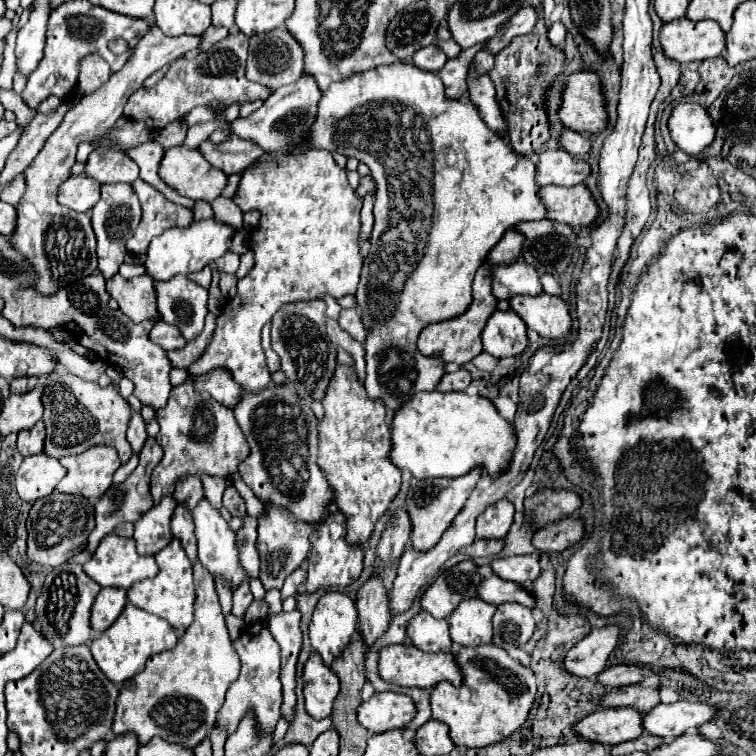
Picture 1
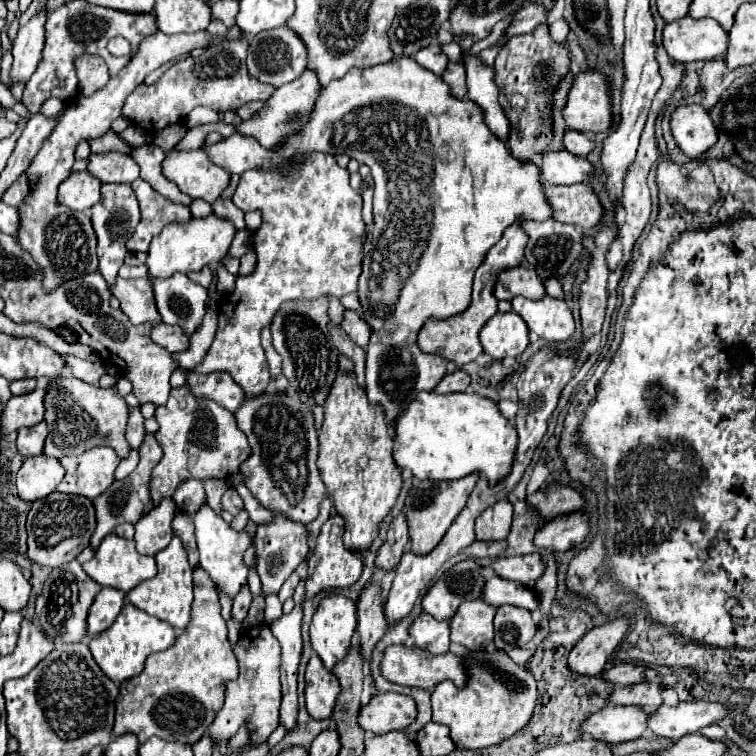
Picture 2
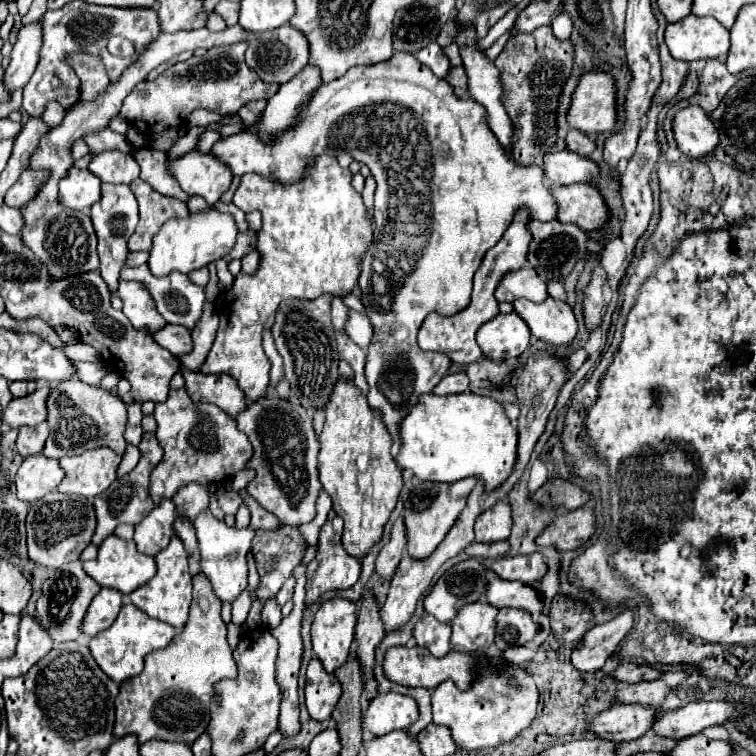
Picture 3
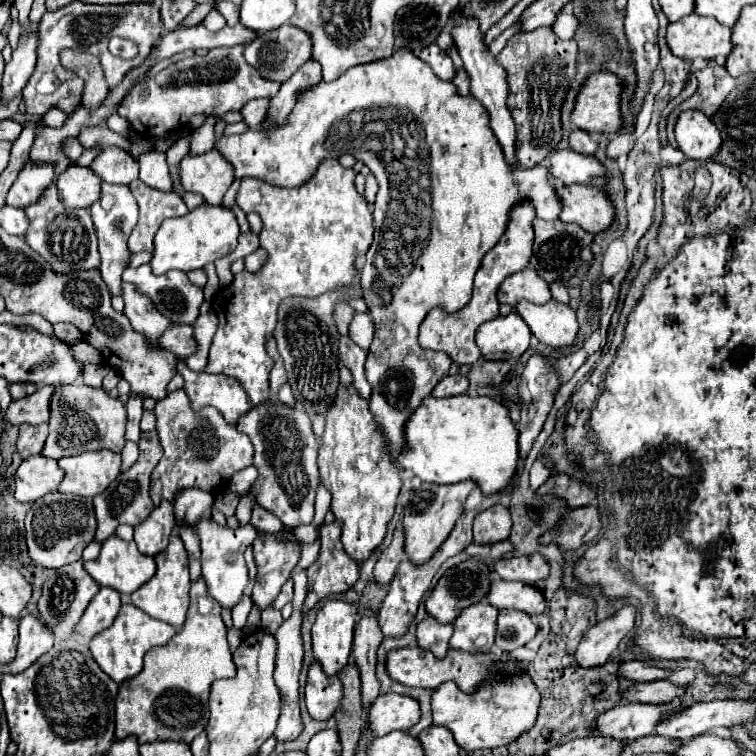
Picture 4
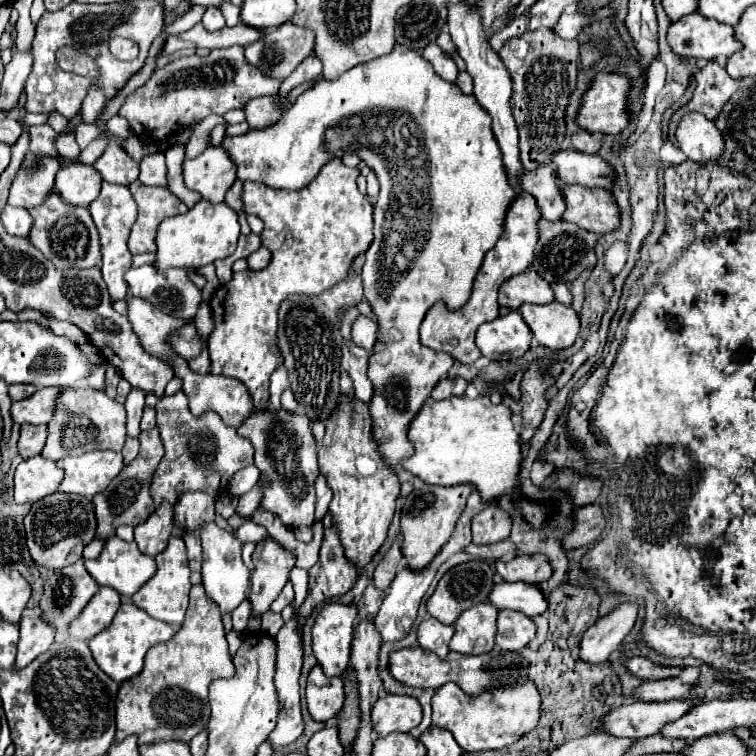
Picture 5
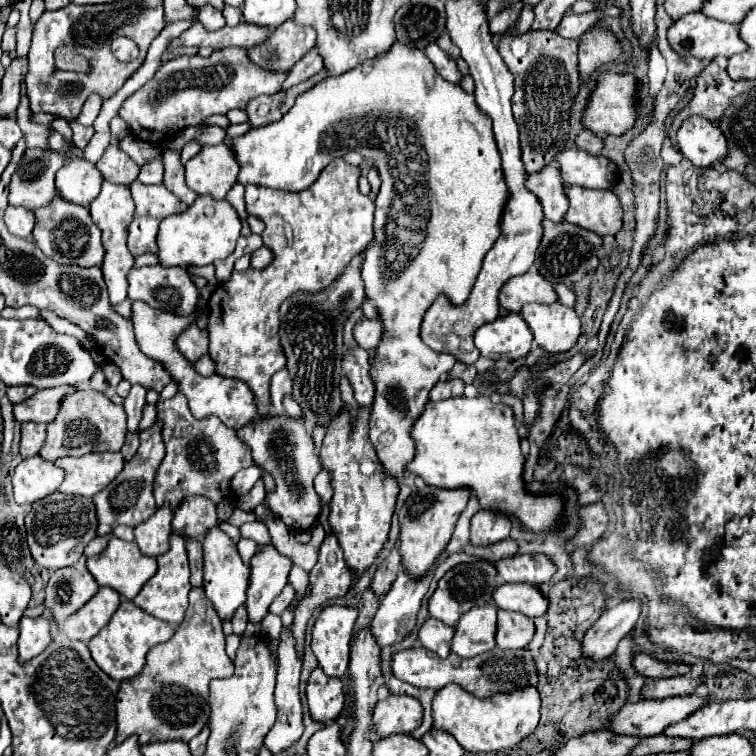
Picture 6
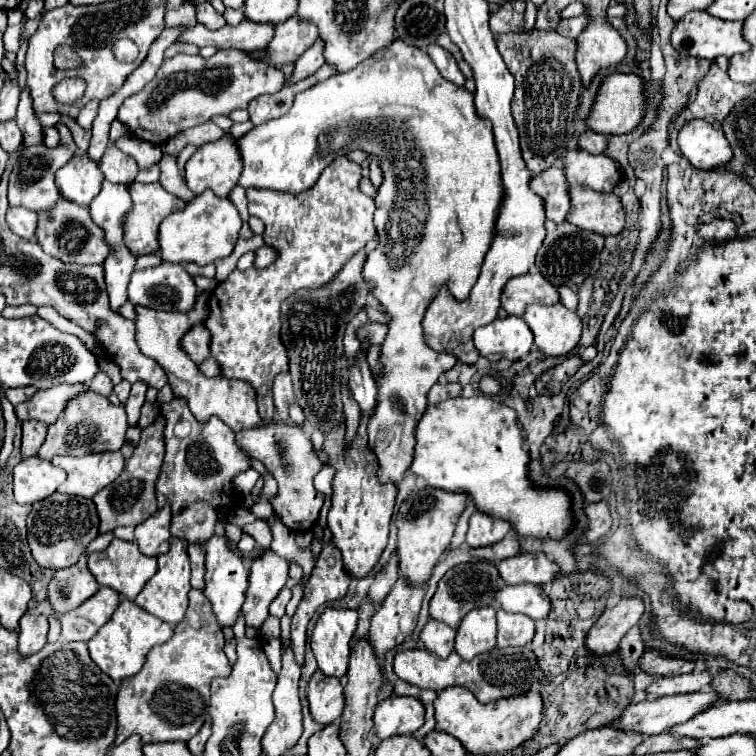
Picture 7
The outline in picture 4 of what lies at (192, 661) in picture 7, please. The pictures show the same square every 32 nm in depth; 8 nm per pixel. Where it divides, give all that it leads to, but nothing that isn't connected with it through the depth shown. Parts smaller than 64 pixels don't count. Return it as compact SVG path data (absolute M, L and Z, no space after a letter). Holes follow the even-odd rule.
M200 578L192 584L190 610L182 630L166 646L150 650L144 656L144 670L138 676L120 684L120 692L116 696L116 740L136 736L140 744L154 740L176 740L190 744L200 732L204 732L208 724L208 698L212 682L232 676L236 676L236 666L232 662L232 652L226 642L226 626L220 618L220 604L216 604L216 600L208 596L208 586L204 584L204 578Z

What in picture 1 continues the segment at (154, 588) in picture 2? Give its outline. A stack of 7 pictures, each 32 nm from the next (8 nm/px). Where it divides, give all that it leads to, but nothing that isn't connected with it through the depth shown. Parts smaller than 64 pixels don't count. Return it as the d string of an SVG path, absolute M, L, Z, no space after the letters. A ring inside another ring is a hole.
M172 538L170 544L160 550L156 556L156 564L160 568L158 576L154 580L142 580L136 582L130 590L128 590L128 600L130 604L156 614L164 620L168 620L176 630L186 630L192 620L194 620L194 582L192 582L192 564L180 544L178 538Z

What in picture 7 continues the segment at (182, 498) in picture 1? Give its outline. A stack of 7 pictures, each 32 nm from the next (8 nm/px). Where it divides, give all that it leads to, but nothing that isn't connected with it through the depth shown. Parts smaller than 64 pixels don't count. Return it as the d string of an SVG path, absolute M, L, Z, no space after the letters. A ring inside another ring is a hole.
M198 500L196 504L190 504L188 508L184 508L184 512L178 512L172 518L172 536L178 536L188 544L204 544L212 536L216 522L216 508L212 508L212 504L204 504L204 500Z

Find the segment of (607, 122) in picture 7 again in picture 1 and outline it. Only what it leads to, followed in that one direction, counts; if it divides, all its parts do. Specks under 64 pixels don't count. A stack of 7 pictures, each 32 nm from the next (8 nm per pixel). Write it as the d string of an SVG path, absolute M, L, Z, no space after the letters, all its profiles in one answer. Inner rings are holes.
M580 70L566 78L558 118L564 128L580 134L598 134L606 128L604 96L596 74Z

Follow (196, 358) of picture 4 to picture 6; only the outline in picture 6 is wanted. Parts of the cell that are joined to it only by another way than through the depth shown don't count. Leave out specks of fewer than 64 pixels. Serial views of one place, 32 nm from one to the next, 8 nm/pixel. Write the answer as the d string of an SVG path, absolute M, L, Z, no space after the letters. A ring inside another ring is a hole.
M204 354L204 356L202 356L202 360L192 362L192 364L194 364L194 370L196 370L198 374L206 374L206 376L214 374L214 364L212 364L212 358L210 358L208 354Z

